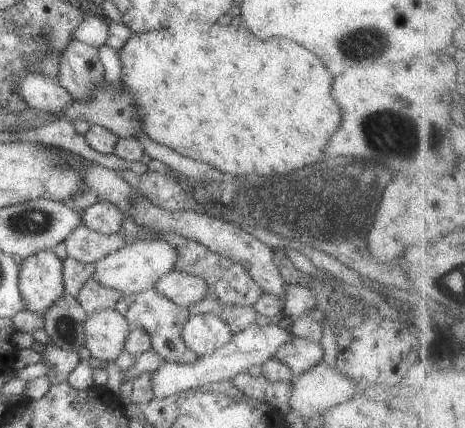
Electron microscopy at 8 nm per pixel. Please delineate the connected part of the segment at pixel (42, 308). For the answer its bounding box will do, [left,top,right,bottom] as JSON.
[18,250,64,314]

